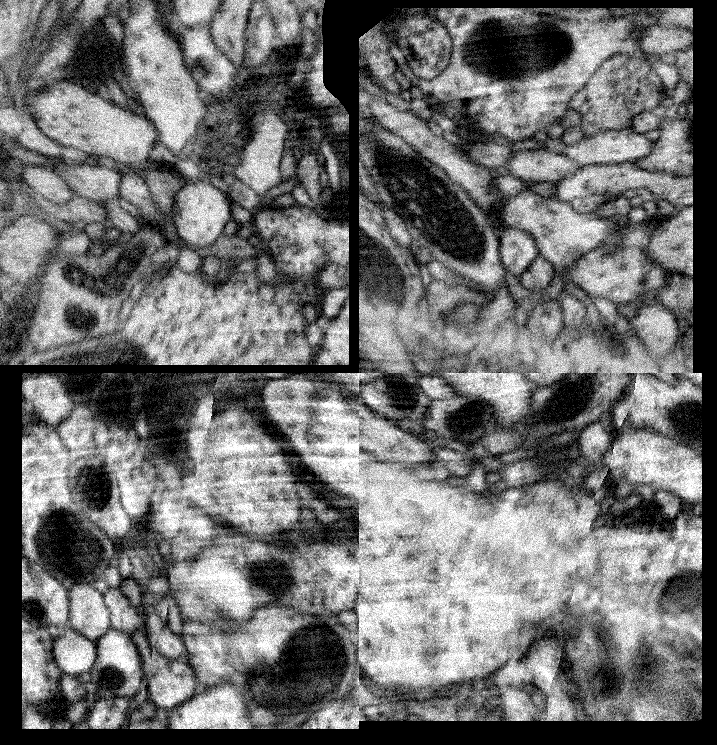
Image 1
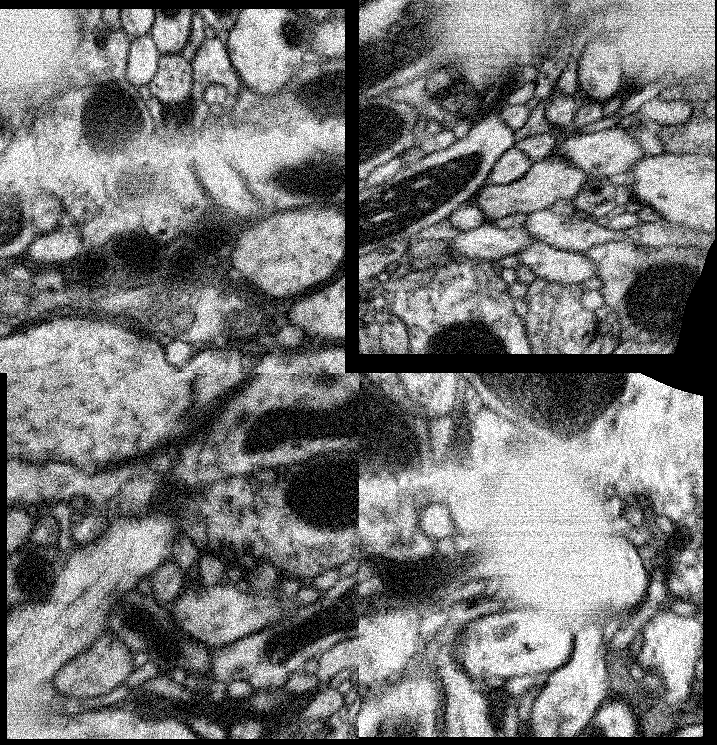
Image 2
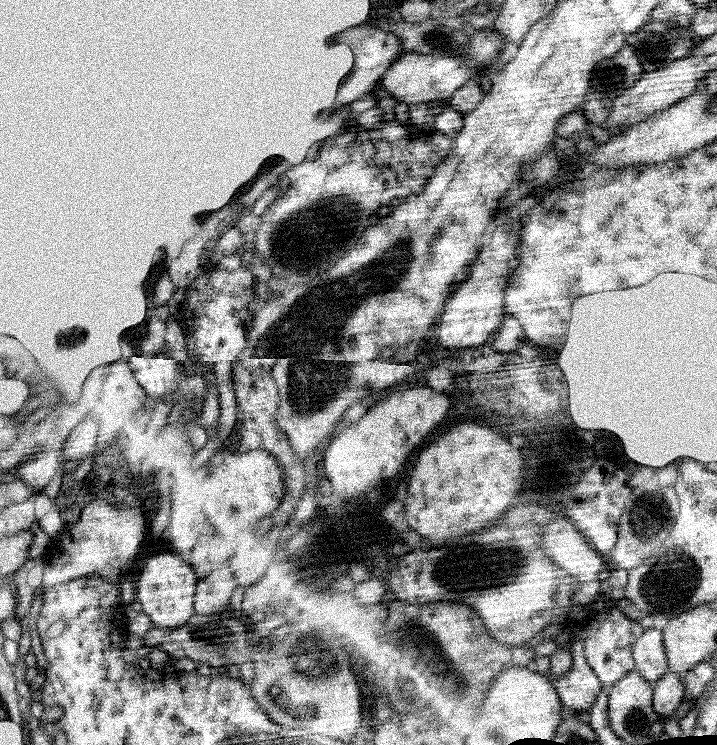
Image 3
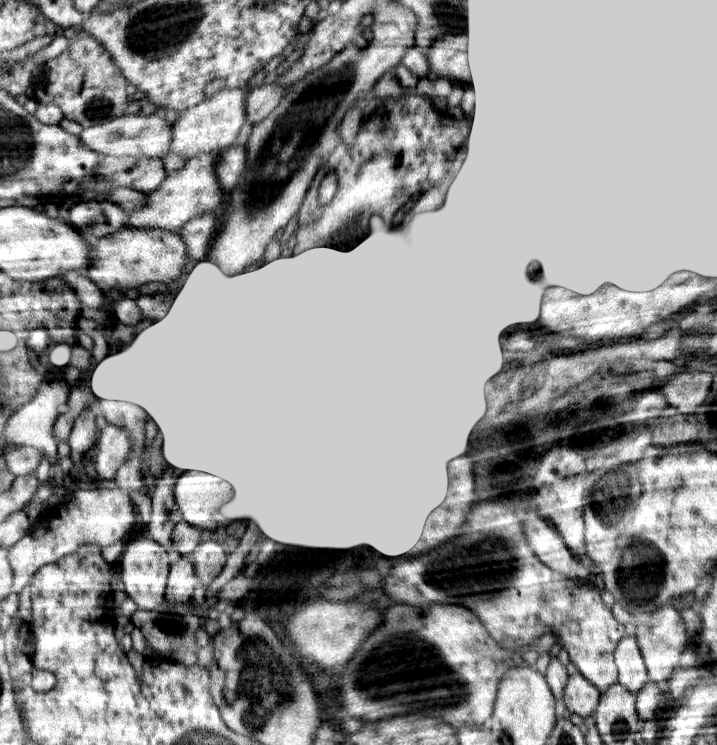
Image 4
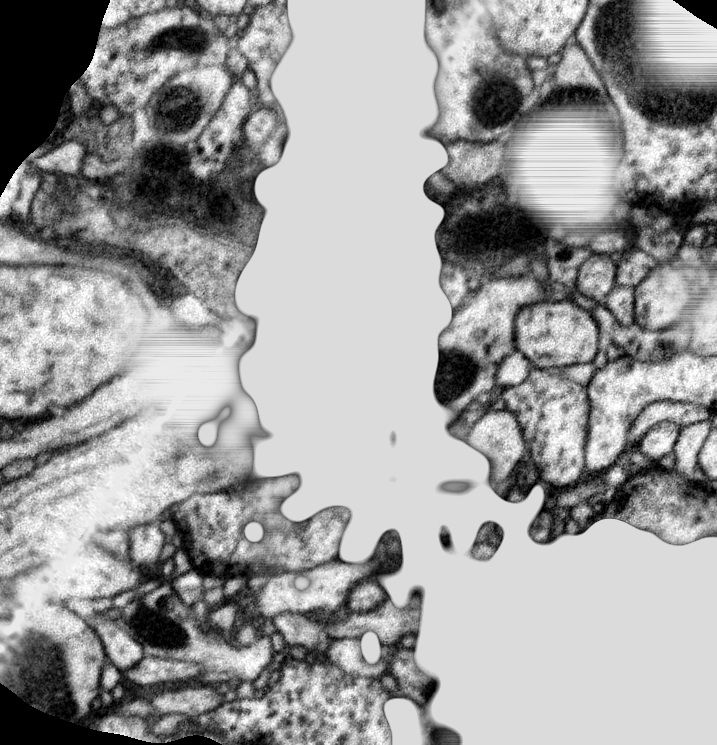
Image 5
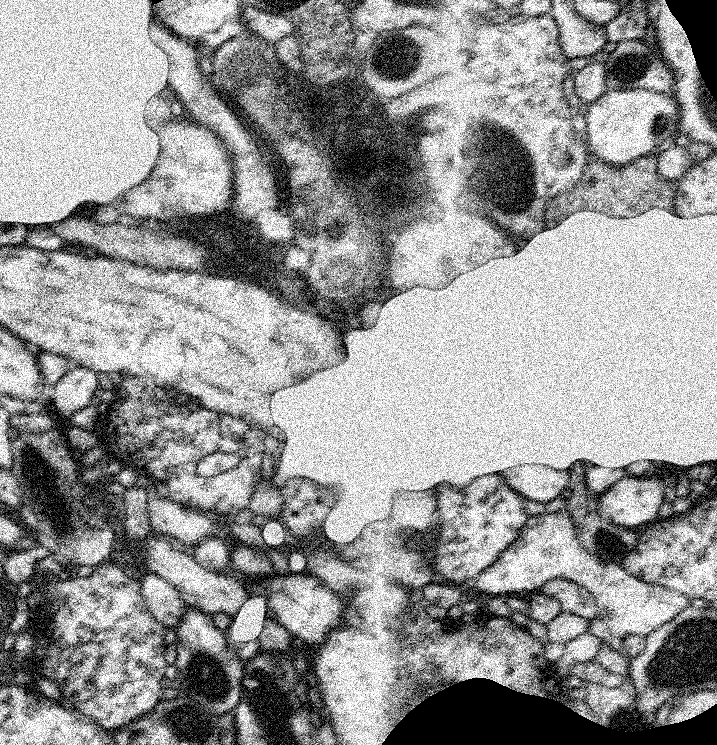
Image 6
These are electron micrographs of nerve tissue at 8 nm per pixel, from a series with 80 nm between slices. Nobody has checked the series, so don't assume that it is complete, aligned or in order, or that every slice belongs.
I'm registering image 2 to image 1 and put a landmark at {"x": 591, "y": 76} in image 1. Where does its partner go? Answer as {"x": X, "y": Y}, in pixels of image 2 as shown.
{"x": 526, "y": 339}

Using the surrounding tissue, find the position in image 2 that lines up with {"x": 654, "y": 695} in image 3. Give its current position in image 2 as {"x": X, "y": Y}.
{"x": 149, "y": 19}

